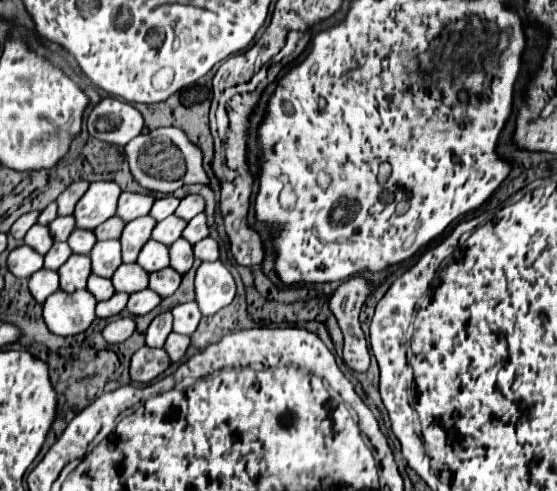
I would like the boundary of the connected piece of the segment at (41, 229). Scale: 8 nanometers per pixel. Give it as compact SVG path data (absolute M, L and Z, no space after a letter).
M34 225L30 229L30 233L24 237L24 243L30 245L32 249L36 249L40 255L46 255L54 243L52 235L50 235L50 229L44 227L44 225Z

